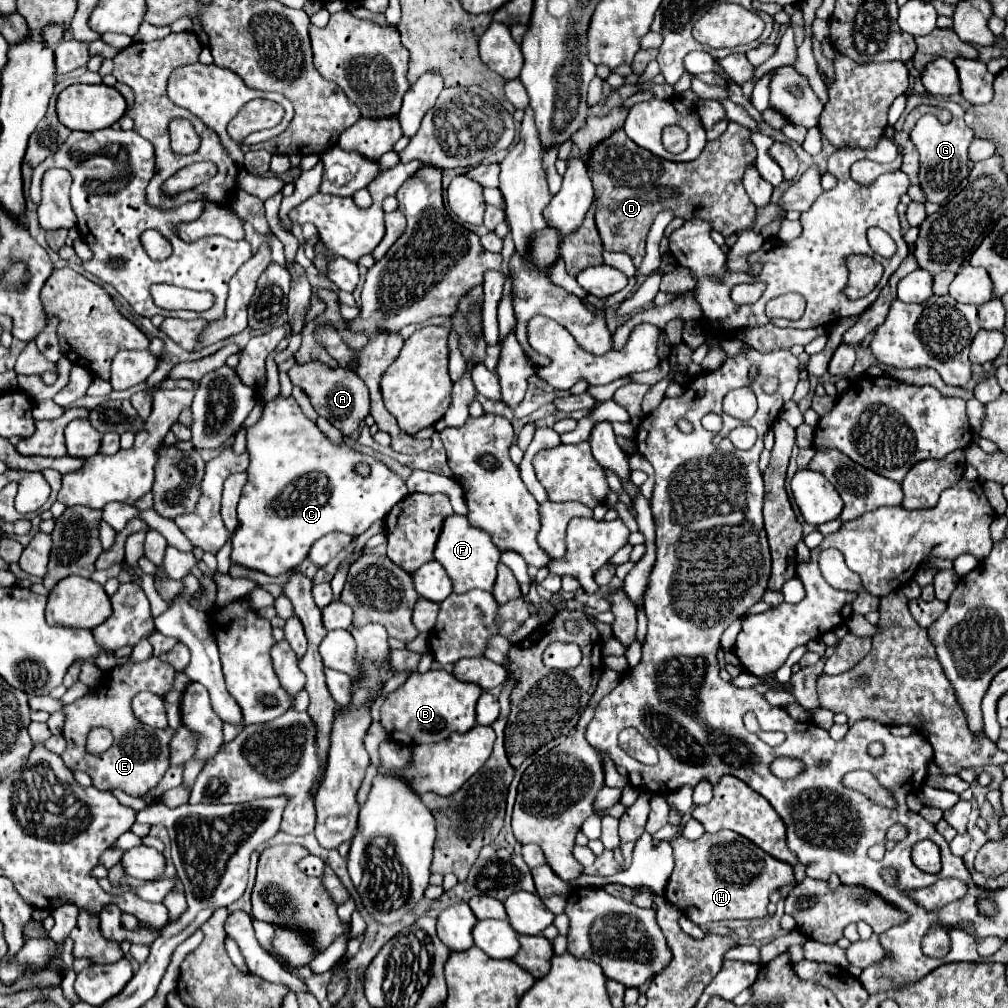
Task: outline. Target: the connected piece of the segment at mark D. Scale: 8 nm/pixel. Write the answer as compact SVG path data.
M731 121L727 131L717 141L709 141L705 145L703 153L695 161L689 161L689 163L673 163L673 161L655 157L653 153L635 145L625 135L623 129L613 131L607 139L597 143L591 149L589 157L585 159L585 167L587 167L587 173L595 187L595 199L597 199L595 223L597 223L603 247L607 251L627 253L631 257L631 261L635 263L635 267L639 267L639 263L645 257L645 239L647 239L649 227L651 227L655 215L659 211L663 211L665 207L671 207L675 211L675 215L681 219L707 217L713 223L713 229L723 233L725 237L729 237L731 233L737 233L741 229L747 229L753 223L755 211L757 211L743 189L743 173L757 159L757 153L749 141L749 135L751 135L751 131L747 127L741 127L739 123Z

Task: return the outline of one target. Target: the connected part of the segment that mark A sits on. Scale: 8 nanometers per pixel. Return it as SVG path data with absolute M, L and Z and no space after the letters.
M311 359L305 365L293 365L287 371L287 375L293 381L293 385L297 385L305 391L305 395L309 397L315 411L321 417L325 417L333 427L337 427L343 435L351 435L359 427L359 423L369 415L367 387L363 385L363 381L359 381L357 373L353 373L353 371L341 369L341 367L333 369L327 363Z

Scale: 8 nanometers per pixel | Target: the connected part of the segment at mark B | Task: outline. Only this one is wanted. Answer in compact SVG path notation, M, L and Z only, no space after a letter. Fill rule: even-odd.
M445 669L413 673L401 687L387 695L381 707L381 723L387 735L403 745L439 743L453 731L465 733L475 727L475 703L481 693L483 689L479 685L463 683Z

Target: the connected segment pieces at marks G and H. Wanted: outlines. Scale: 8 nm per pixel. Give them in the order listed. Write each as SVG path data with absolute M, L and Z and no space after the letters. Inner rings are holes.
M917 93L909 95L909 101L907 101L907 107L905 107L903 117L893 125L895 131L901 131L907 113L909 113L913 107L917 107L917 105L945 107L945 109L949 109L951 115L953 115L953 119L951 119L947 125L943 125L935 115L923 115L923 117L917 121L917 125L913 127L913 131L911 131L911 141L915 143L915 147L917 147L917 151L919 151L919 155L921 155L921 171L919 171L921 189L925 191L925 195L927 195L927 199L929 199L931 203L945 205L945 203L951 199L951 195L955 195L959 183L961 183L961 181L967 177L967 173L971 171L971 161L967 159L967 149L969 149L969 145L971 145L971 141L973 141L973 133L971 133L971 129L969 129L969 127L965 125L965 121L963 121L963 113L965 113L965 111L961 109L961 105L951 103L951 101L939 101L939 99L933 97L933 95L917 95Z
M735 831L705 833L691 841L671 839L675 869L669 877L665 899L677 905L697 925L723 919L761 919L767 915L769 895L793 883L793 867L769 857L749 839Z

